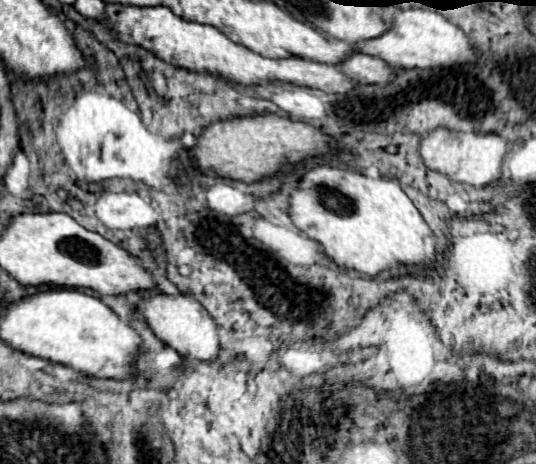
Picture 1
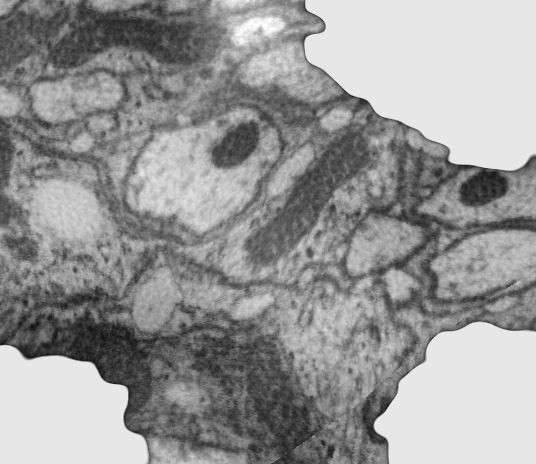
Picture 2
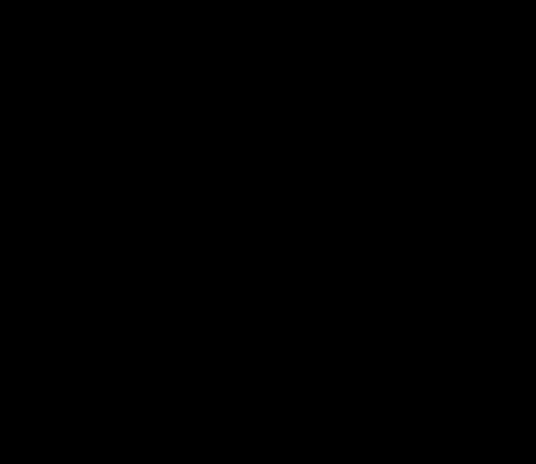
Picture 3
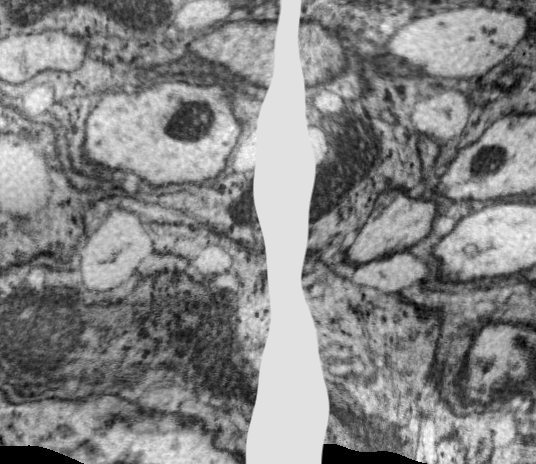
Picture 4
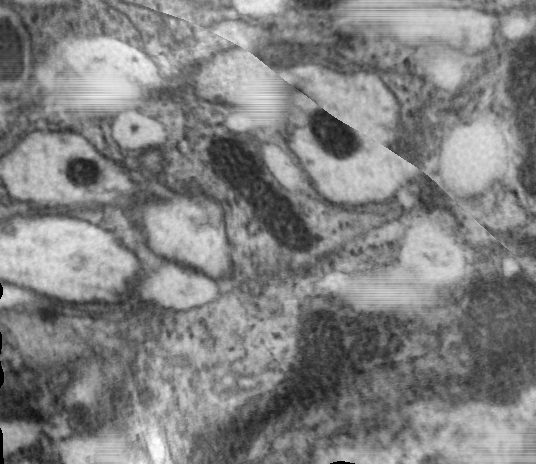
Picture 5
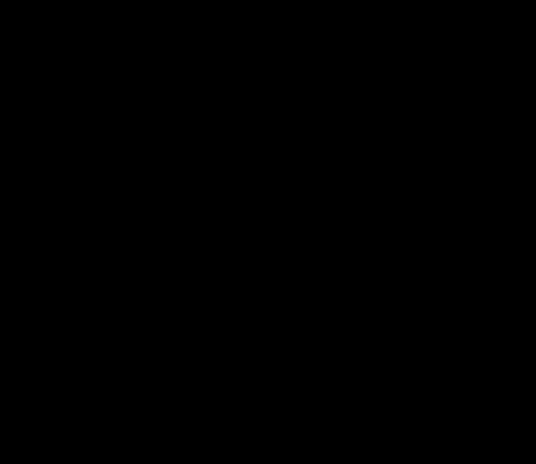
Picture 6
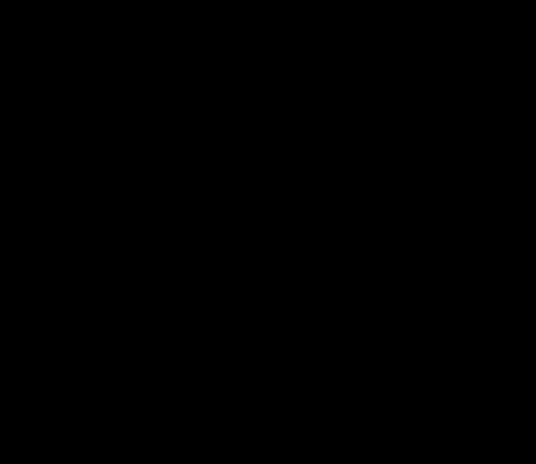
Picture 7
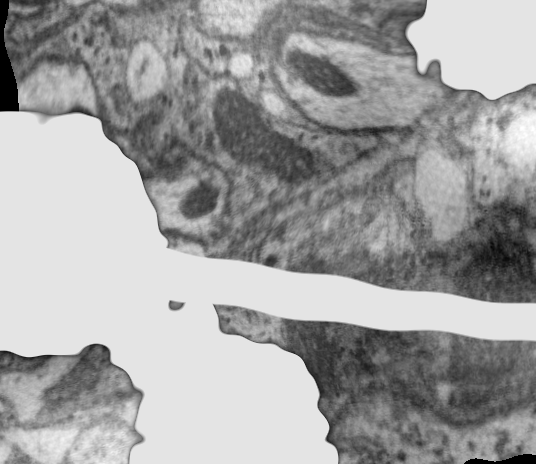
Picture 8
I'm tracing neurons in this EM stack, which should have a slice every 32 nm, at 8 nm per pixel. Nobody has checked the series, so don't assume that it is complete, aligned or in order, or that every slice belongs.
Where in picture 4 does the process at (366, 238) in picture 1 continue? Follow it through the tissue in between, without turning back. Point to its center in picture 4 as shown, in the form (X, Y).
(175, 136)

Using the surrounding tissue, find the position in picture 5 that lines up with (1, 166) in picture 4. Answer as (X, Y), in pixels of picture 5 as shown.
(484, 146)

